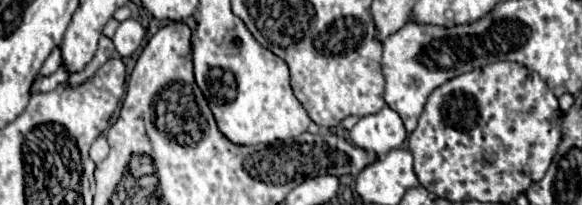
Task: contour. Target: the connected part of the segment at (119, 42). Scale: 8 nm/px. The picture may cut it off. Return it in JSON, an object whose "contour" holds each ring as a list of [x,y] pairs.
{"contour":[[[136,19],[122,21],[116,29],[116,35],[112,37],[112,41],[116,45],[116,51],[122,57],[130,57],[140,47],[142,39],[144,39],[144,27]]]}

